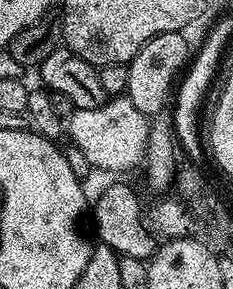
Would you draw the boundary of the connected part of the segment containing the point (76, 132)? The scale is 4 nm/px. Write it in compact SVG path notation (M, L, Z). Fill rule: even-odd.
M112 96L98 108L76 109L72 117L67 119L66 134L67 137L72 137L73 144L80 149L81 156L90 165L97 166L100 170L132 170L135 166L137 169L144 161L149 125L149 115L138 112L138 108L134 108L134 104L130 104L126 96Z

